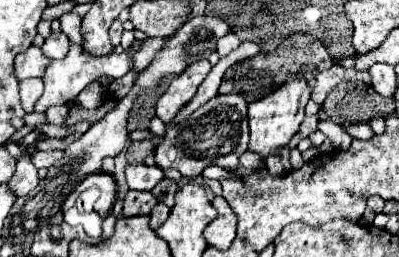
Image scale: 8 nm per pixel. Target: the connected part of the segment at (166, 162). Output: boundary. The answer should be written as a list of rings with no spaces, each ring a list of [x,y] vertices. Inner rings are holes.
[[[227,93],[217,95],[191,113],[181,123],[169,127],[165,137],[155,149],[155,163],[157,167],[177,169],[183,177],[193,179],[203,173],[207,165],[219,165],[223,169],[235,167],[239,163],[239,155],[247,151],[249,143],[249,125],[247,125],[247,101],[243,95]]]

